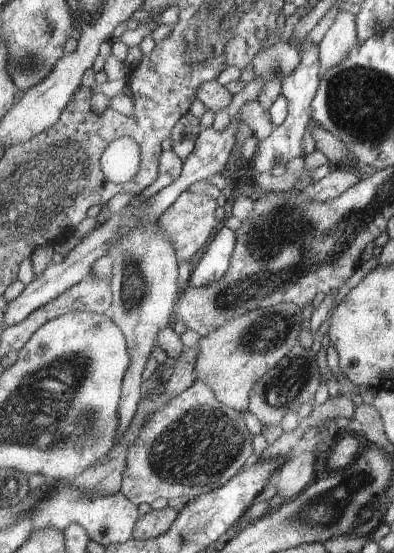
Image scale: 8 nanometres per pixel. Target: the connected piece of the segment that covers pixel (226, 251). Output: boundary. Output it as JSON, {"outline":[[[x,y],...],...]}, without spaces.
{"outline":[[[221,226],[194,268],[189,278],[190,286],[206,287],[224,278],[229,268],[232,267],[237,237],[236,231]]]}

